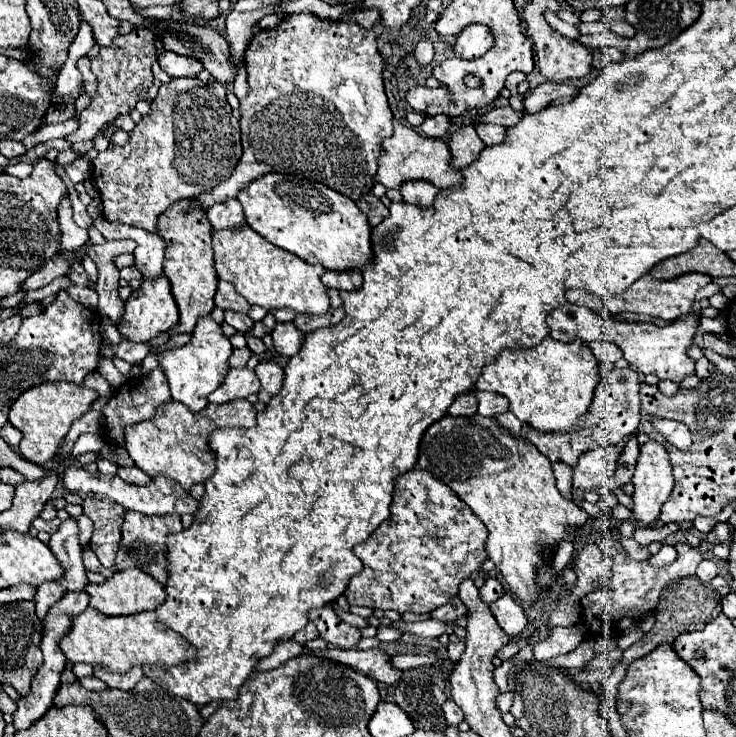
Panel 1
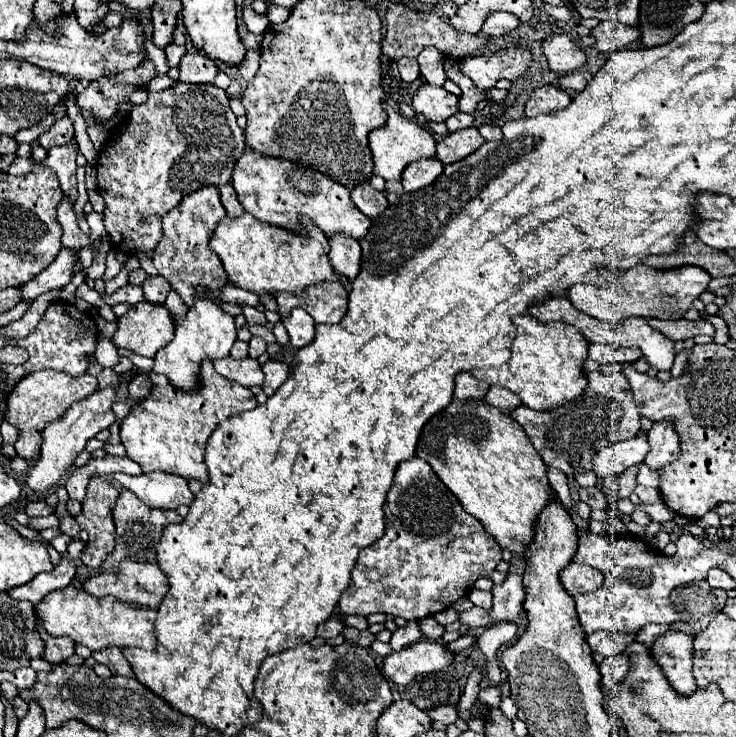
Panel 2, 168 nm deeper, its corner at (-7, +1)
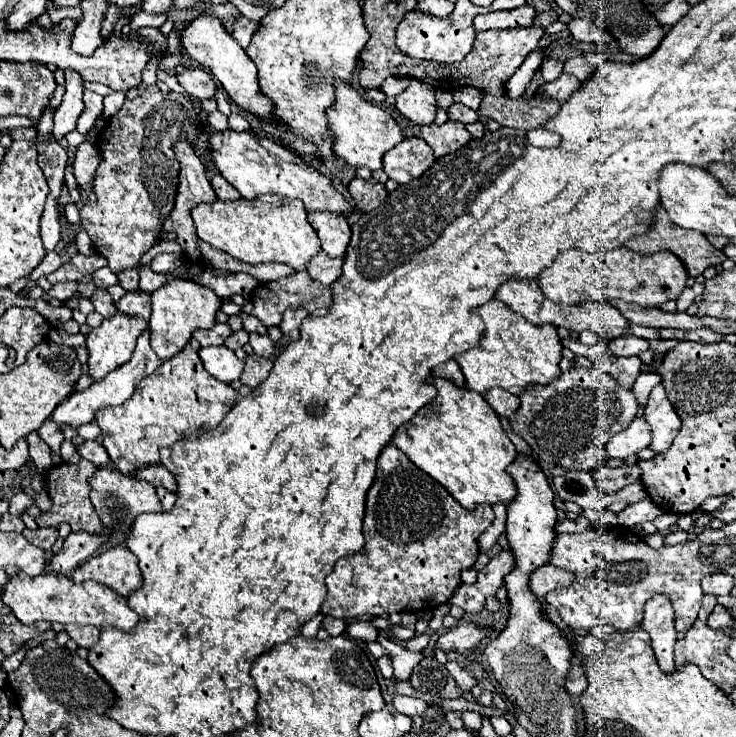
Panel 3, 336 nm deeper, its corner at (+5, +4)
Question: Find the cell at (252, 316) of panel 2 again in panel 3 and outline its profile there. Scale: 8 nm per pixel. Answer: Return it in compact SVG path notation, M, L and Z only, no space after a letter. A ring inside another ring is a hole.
M240 312L240 318L244 322L244 330L246 332L258 332L258 334L266 334L266 328L258 322L258 318L246 314L246 312Z

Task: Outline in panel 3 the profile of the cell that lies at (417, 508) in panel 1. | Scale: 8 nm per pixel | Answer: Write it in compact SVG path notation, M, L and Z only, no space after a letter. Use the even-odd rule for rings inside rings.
M388 444L378 456L378 470L374 484L366 494L364 512L364 538L366 544L360 552L340 558L334 572L326 578L328 596L322 604L322 614L332 618L356 618L360 614L394 614L434 610L446 604L456 588L462 584L460 572L472 568L478 558L478 536L492 524L492 506L476 506L476 510L462 510L462 506L440 486L434 478L414 466L394 444Z

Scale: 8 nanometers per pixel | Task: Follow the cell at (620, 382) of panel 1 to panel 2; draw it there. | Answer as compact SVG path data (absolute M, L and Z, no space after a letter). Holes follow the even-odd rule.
M602 371L588 373L588 389L556 411L534 411L524 405L512 411L512 419L520 423L540 457L548 467L556 467L566 477L574 477L578 469L592 469L592 455L616 441L628 441L640 433L640 415L632 399L632 389L622 373L604 375Z

